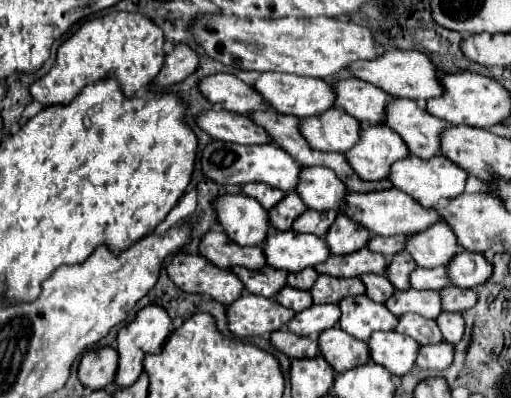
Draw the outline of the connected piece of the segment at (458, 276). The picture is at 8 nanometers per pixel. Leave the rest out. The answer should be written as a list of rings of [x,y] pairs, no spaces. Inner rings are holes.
[[[461,250],[447,266],[447,272],[451,284],[459,288],[475,288],[479,284],[485,284],[491,278],[493,264],[479,252]]]

